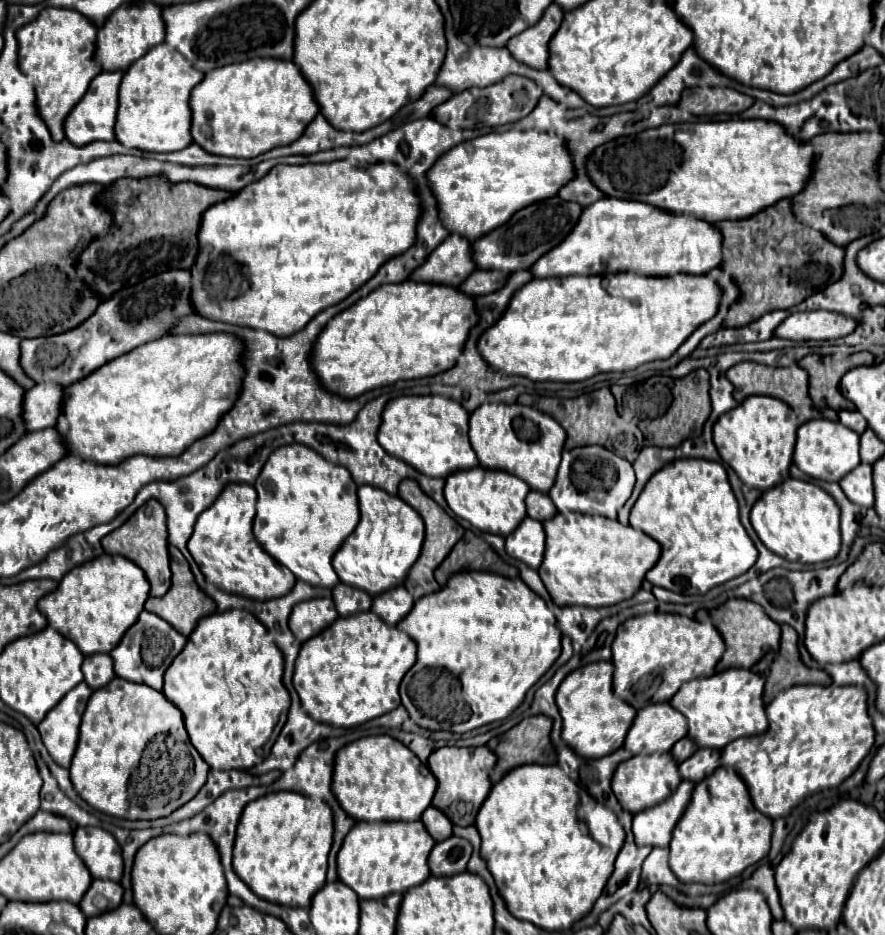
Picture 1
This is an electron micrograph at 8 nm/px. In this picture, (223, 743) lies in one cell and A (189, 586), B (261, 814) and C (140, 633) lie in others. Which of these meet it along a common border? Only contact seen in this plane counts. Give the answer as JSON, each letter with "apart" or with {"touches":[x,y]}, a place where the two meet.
{"A":{"touches":[198,621]},"B":"apart","C":{"touches":[170,664]}}

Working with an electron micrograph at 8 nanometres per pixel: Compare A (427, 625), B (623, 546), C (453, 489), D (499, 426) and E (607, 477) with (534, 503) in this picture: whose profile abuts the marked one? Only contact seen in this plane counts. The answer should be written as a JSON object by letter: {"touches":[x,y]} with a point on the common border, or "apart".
{"A":"apart","B":{"touches":[551,518]},"C":{"touches":[525,503]},"D":{"touches":[539,492]},"E":{"touches":[553,502]}}

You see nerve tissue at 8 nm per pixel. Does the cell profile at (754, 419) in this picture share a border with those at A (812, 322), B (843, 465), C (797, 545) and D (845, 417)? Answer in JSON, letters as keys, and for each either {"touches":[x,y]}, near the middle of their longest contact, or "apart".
{"A":"apart","B":{"touches":[794,445]},"C":{"touches":[776,485]},"D":"apart"}

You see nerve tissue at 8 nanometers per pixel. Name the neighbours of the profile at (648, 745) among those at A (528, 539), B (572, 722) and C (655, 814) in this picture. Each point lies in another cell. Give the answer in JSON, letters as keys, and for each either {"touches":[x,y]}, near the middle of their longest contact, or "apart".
{"A":"apart","B":{"touches":[628,729]},"C":"apart"}

